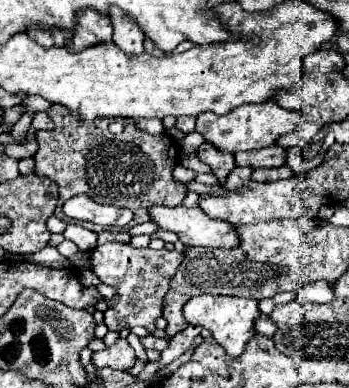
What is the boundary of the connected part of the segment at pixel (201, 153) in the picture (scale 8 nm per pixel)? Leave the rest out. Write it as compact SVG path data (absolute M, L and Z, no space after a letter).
M202 143L202 147L198 149L196 155L198 155L200 161L204 161L206 165L210 165L210 169L212 169L214 175L218 177L218 183L220 183L220 185L224 185L228 173L236 167L236 163L234 163L234 155L230 155L230 153L222 153L222 151L214 149L214 147L208 145L208 143Z

